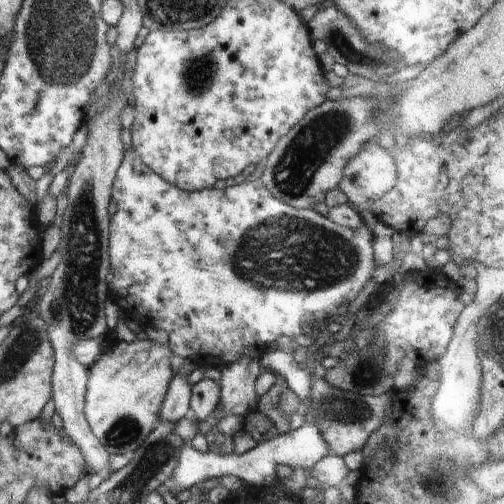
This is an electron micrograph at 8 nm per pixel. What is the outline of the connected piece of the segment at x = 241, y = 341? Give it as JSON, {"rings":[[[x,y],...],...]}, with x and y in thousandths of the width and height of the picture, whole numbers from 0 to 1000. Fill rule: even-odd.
{"rings":[[[258,292],[234,331],[222,389],[230,401],[230,423],[216,444],[214,500],[220,522],[212,544],[214,587],[234,603],[250,635],[272,639],[282,655],[298,649],[329,655],[343,702],[369,708],[389,726],[444,730],[484,706],[492,712],[516,714],[528,698],[528,683],[552,675],[556,667],[571,667],[579,673],[595,663],[611,665],[623,655],[633,653],[639,659],[649,651],[659,653],[671,609],[690,607],[710,587],[716,569],[740,552],[742,538],[750,532],[738,492],[742,472],[726,448],[702,456],[669,446],[651,431],[627,425],[619,415],[585,415],[544,393],[528,377],[516,353],[500,361],[492,355],[480,365],[448,369],[438,377],[417,371],[377,383],[337,365],[312,341],[294,333],[266,292]]]}

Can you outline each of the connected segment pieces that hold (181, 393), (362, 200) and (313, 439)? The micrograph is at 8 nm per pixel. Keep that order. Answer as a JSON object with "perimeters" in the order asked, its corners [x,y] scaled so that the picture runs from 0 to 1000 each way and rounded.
{"perimeters":[[[[349,744],[337,756],[325,788],[317,821],[319,833],[329,831],[333,837],[349,839],[361,827],[377,821],[379,778],[389,766],[373,756],[373,744]]],[[[730,286],[687,323],[675,377],[706,405],[710,421],[734,421],[740,401],[786,365],[786,341],[778,310],[762,294]]],[[[607,833],[603,837],[591,853],[575,853],[534,875],[512,879],[510,885],[482,903],[435,903],[423,895],[411,895],[401,901],[381,889],[377,877],[367,875],[363,885],[353,891],[349,903],[351,923],[331,958],[331,968],[339,980],[353,980],[353,976],[373,972],[377,966],[407,952],[450,942],[468,944],[470,950],[486,956],[490,964],[540,968],[540,960],[544,960],[548,950],[550,923],[577,925],[581,933],[603,925],[603,929],[619,933],[623,923],[655,897],[625,841]]]]}

